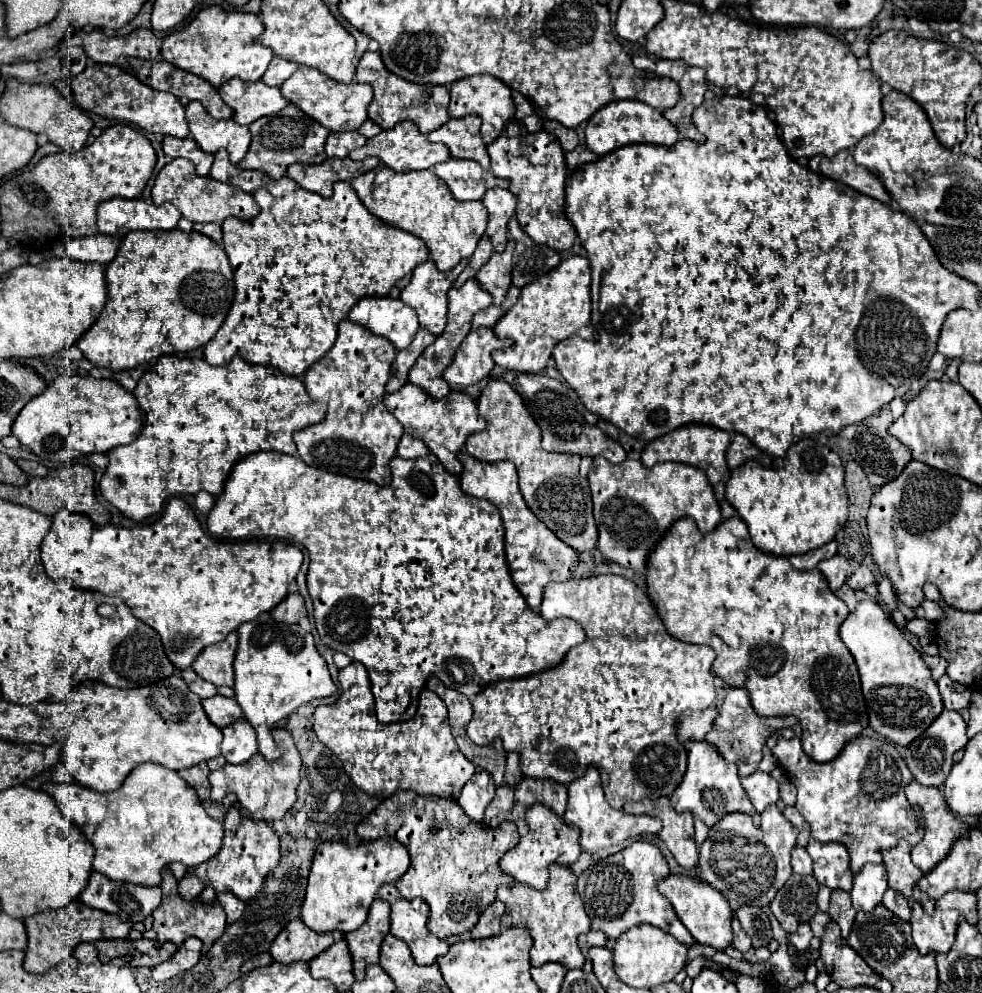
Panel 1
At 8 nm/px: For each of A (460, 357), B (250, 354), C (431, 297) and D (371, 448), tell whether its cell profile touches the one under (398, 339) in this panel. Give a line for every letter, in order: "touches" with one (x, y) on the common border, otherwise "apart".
A: apart
B: touches (363, 298)
C: touches (413, 309)
D: touches (373, 332)

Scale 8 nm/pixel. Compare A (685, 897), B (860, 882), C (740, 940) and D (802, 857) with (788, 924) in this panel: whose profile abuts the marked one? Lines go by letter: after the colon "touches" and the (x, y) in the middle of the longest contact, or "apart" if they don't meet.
A: apart
B: apart
C: apart
D: touches (802, 874)

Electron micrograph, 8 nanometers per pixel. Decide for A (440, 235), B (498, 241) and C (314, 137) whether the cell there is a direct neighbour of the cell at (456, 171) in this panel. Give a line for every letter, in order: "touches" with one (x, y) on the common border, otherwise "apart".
A: touches (450, 189)
B: touches (493, 187)
C: apart

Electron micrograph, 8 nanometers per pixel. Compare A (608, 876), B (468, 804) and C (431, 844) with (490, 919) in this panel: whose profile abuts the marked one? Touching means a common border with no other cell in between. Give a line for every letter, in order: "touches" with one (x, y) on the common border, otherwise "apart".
A: apart
B: apart
C: touches (480, 914)

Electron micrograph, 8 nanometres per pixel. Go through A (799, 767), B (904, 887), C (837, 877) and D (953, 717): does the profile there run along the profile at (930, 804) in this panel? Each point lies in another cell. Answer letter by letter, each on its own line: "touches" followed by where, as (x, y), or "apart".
A: touches (912, 804)
B: touches (917, 866)
C: apart
D: touches (924, 785)

